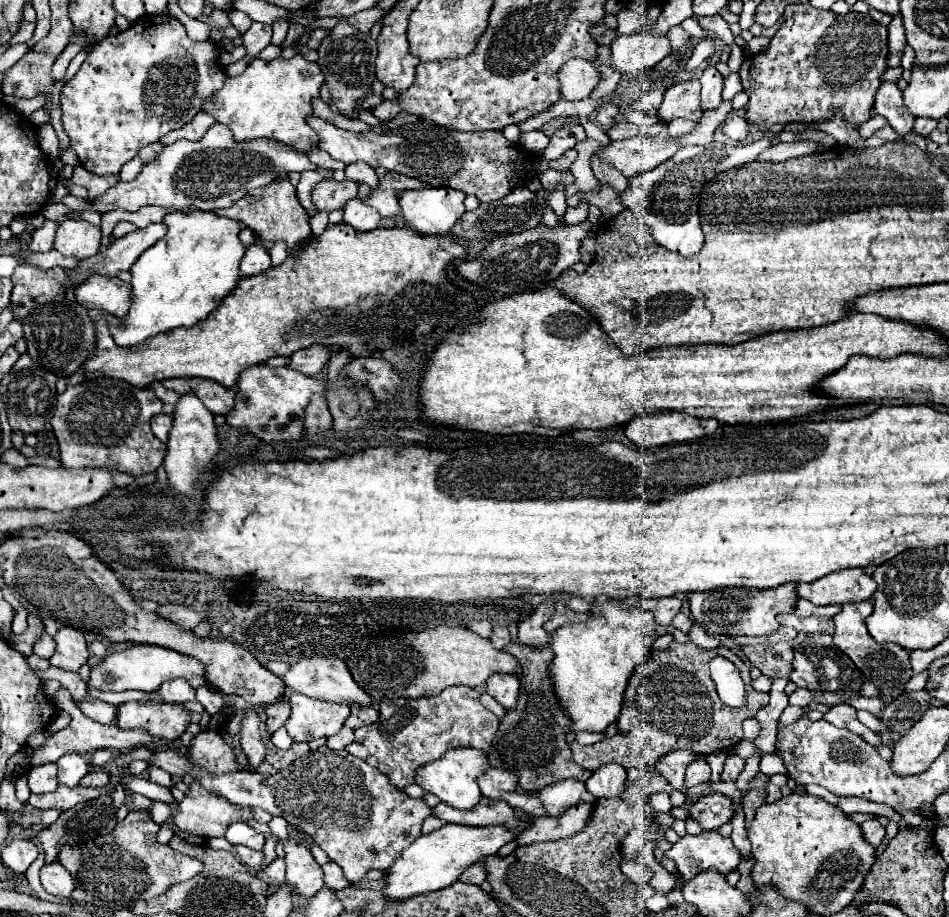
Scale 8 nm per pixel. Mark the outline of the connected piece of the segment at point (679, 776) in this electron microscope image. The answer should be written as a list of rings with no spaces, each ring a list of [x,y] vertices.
[[[684,749],[672,751],[656,763],[656,771],[660,771],[674,789],[680,789],[684,783],[686,765],[692,763],[694,759],[700,759],[700,755],[696,755],[692,751],[684,751]]]

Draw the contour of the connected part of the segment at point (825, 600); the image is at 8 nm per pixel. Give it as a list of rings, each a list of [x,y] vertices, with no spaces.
[[[844,569],[822,577],[820,581],[812,581],[808,585],[798,585],[798,595],[816,603],[816,605],[832,605],[832,603],[858,603],[872,599],[876,591],[876,581],[864,573],[864,569]]]

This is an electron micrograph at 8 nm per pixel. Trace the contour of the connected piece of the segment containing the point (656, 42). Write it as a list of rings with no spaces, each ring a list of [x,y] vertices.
[[[653,6],[647,15],[647,21],[640,33],[616,37],[610,43],[610,65],[618,73],[642,73],[652,69],[652,65],[660,63],[670,53],[668,39],[652,35],[654,21],[660,15],[662,7]]]

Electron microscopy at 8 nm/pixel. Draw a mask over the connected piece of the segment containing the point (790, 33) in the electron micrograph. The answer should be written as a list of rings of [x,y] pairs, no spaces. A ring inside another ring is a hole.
[[[792,3],[770,45],[740,65],[740,81],[750,97],[744,119],[748,125],[772,127],[786,123],[822,123],[842,113],[852,127],[872,117],[876,89],[888,69],[888,27],[868,15],[838,15],[832,9],[814,9],[810,3]]]

